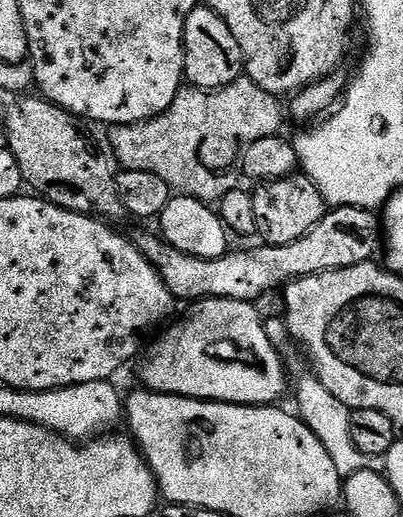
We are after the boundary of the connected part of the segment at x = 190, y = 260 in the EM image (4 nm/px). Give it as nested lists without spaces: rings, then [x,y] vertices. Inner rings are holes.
[[[334,208],[325,211],[322,222],[298,238],[298,242],[268,244],[253,252],[230,250],[222,258],[213,260],[182,254],[182,250],[174,250],[174,246],[170,246],[159,235],[151,236],[148,232],[134,236],[134,243],[136,249],[156,267],[162,282],[166,282],[177,301],[199,302],[211,298],[256,302],[259,296],[275,288],[283,289],[294,280],[369,263],[375,257],[372,255],[382,248],[382,220],[371,208]]]

